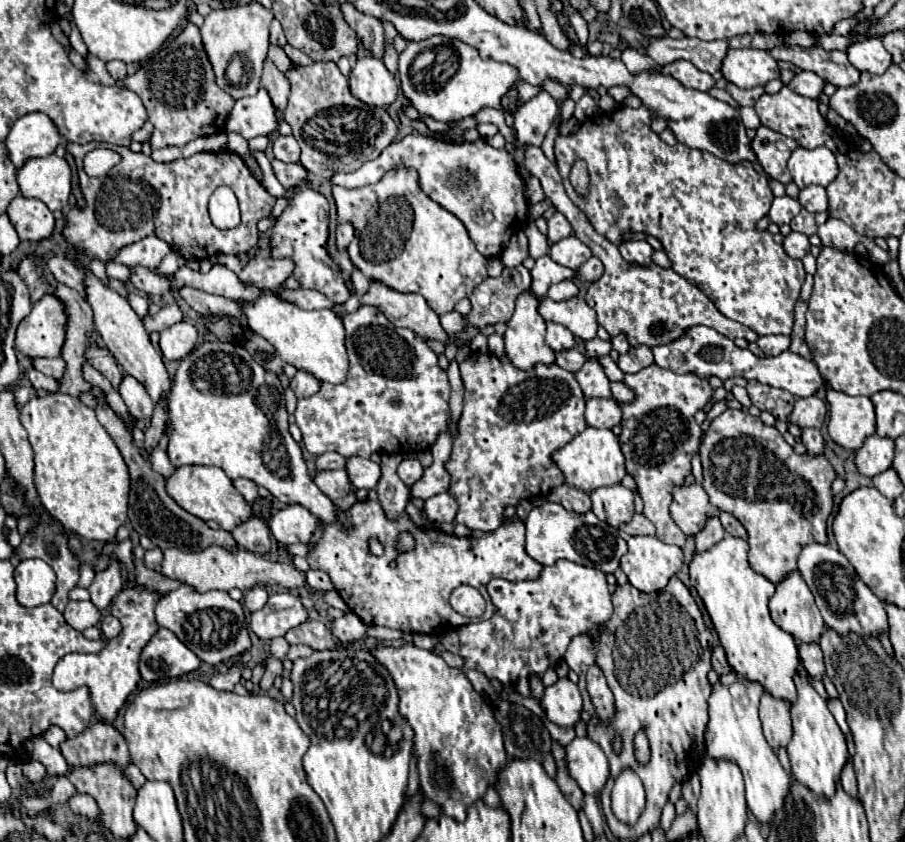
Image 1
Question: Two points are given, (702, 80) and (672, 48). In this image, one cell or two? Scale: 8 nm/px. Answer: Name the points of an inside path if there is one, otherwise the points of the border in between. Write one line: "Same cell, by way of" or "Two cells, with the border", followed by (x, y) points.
Two cells, with the border (662, 66), (669, 65), (669, 63), (673, 63), (673, 61), (685, 60), (695, 65), (697, 69), (712, 74)

